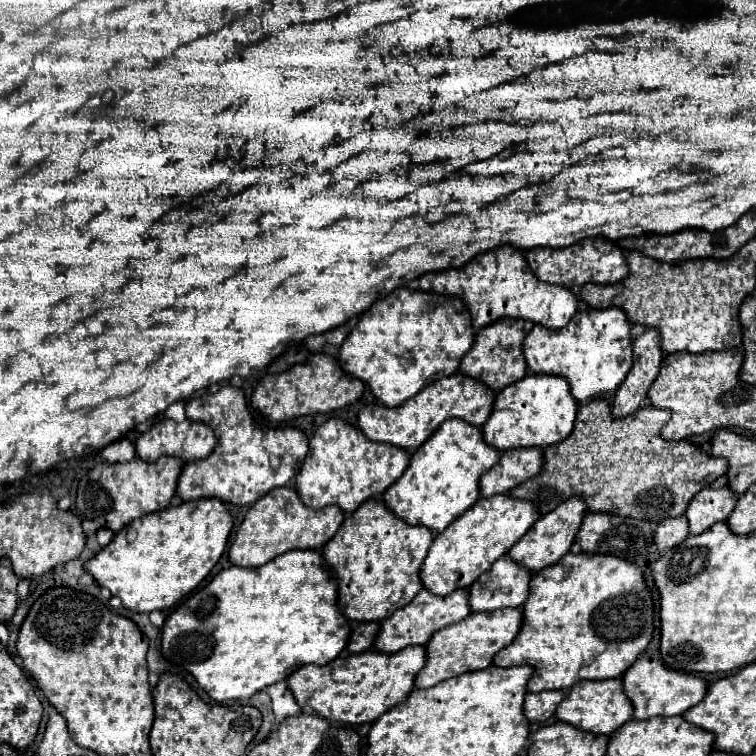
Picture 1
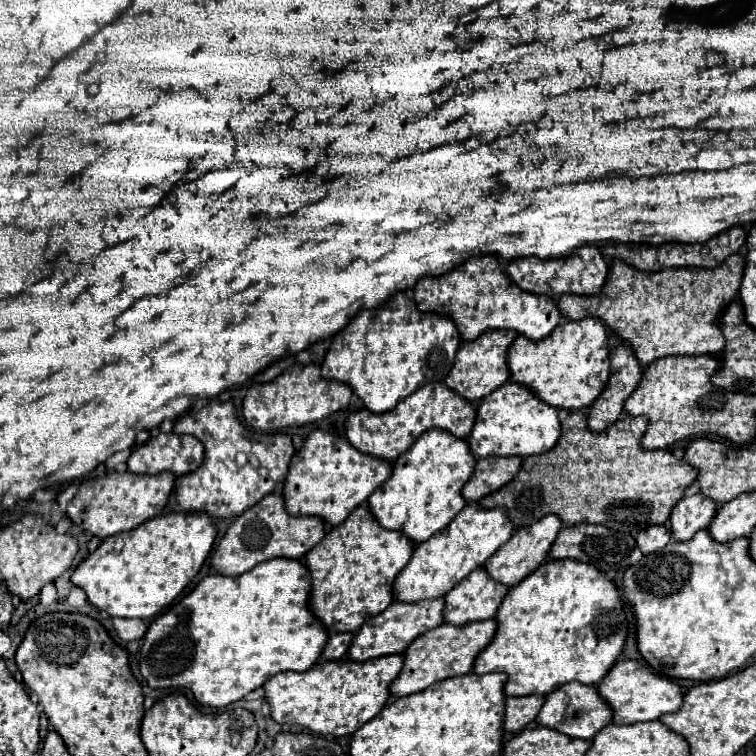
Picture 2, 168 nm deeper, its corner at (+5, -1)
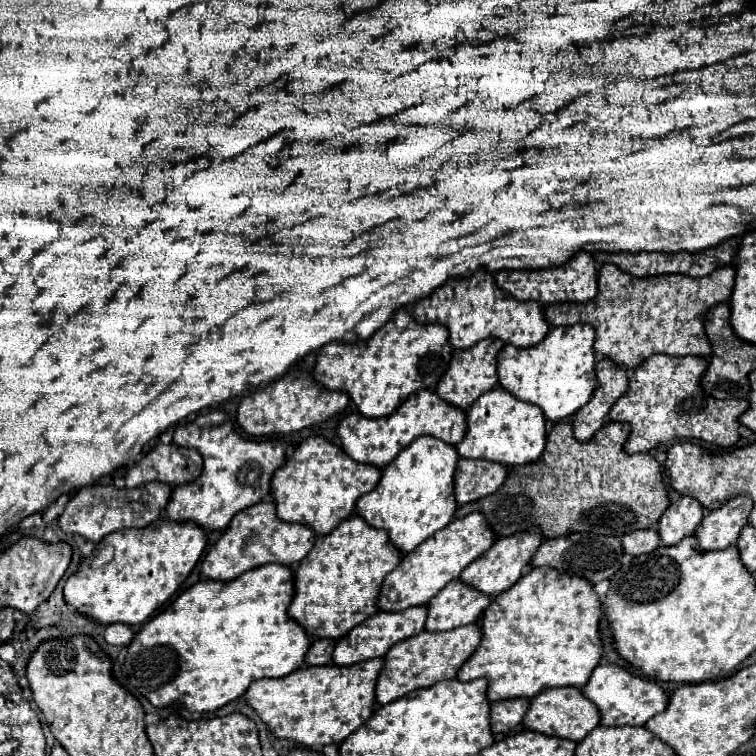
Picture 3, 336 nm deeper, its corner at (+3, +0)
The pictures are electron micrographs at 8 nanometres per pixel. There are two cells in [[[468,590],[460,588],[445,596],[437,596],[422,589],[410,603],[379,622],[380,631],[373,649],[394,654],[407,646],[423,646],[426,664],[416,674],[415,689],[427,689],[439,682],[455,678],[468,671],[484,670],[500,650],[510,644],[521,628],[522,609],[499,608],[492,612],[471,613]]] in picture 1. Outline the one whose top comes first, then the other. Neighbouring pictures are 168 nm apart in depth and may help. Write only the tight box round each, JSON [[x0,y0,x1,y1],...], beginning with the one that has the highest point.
[[373,588,471,654],[415,607,522,689]]

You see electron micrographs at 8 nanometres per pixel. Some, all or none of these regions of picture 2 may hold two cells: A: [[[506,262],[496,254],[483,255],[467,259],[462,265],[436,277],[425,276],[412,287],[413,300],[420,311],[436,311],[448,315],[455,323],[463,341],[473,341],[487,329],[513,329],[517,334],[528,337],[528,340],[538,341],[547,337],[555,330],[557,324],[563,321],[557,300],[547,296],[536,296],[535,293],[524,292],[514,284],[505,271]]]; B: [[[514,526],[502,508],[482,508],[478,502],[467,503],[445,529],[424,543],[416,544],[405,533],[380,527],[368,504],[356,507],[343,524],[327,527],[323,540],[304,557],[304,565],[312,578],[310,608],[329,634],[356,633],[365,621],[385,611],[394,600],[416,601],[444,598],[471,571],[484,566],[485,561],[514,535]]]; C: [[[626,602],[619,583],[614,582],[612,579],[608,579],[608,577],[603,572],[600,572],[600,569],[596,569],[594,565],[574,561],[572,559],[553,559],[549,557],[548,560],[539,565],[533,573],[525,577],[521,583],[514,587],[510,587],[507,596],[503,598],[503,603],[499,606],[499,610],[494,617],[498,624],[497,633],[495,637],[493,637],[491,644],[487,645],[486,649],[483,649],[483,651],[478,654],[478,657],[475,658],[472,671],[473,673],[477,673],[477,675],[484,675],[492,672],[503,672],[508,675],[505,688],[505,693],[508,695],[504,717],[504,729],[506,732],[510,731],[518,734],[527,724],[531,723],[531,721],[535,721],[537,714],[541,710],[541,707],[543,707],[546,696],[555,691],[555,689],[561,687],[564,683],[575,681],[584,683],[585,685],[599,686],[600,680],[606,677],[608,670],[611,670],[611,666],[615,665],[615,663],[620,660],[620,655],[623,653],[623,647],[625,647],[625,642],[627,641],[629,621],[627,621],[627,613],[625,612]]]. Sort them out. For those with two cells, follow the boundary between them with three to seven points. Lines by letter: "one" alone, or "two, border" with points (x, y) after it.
A: one
B: two, border (416, 544), (410, 558), (394, 579), (392, 590), (395, 599)
C: two, border (508, 696), (533, 693), (545, 696)

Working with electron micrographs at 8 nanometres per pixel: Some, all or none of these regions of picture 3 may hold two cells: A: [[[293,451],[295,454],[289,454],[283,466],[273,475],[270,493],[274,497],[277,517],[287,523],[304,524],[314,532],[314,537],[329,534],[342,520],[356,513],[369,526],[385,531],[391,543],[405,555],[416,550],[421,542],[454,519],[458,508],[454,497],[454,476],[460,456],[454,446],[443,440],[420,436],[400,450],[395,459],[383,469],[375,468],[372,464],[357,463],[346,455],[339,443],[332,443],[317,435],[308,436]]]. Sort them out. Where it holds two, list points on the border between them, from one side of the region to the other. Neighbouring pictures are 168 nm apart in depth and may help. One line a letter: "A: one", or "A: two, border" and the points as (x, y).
A: two, border (380, 469), (380, 477), (376, 485), (356, 501), (354, 508), (356, 512)

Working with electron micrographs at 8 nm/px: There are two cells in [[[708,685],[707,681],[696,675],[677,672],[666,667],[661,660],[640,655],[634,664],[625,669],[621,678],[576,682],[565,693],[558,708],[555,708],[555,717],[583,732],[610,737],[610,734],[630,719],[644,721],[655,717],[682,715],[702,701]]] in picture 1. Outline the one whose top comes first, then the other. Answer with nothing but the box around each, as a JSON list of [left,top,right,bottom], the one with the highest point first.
[[621,655,709,720],[555,678,633,735]]

